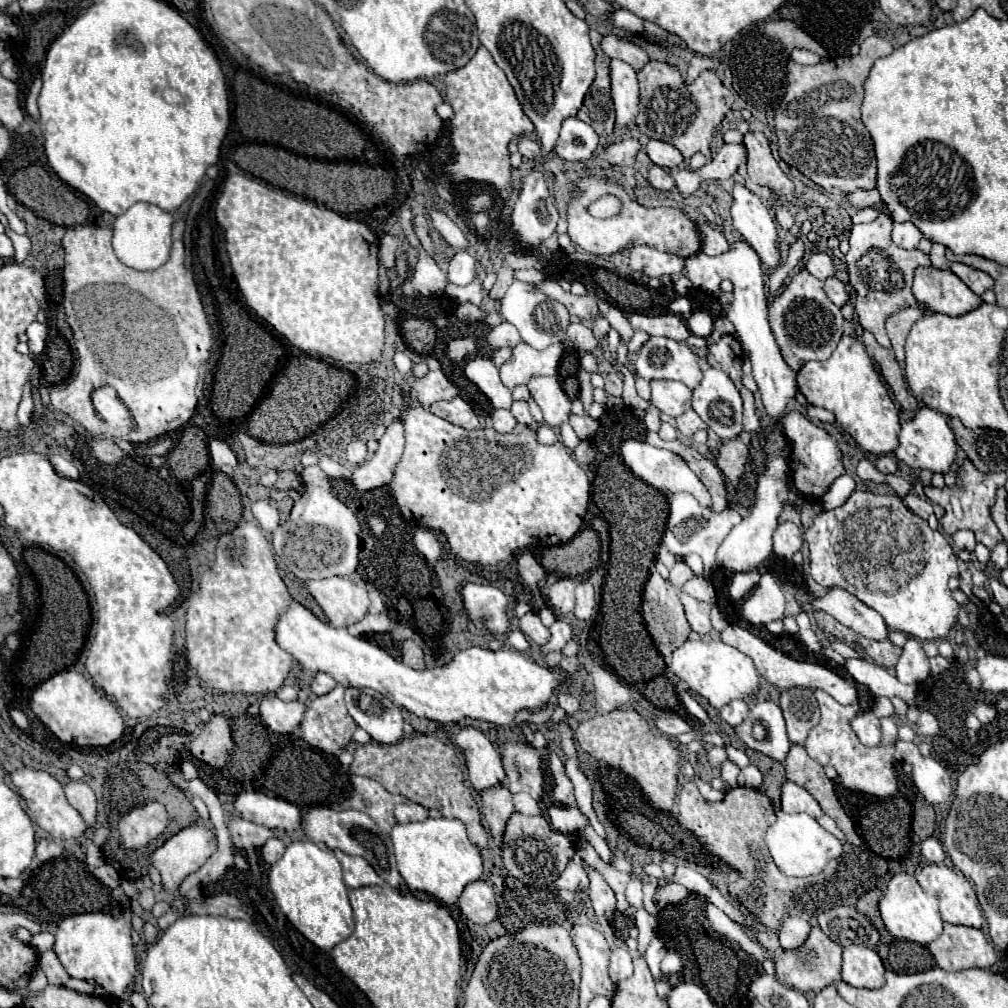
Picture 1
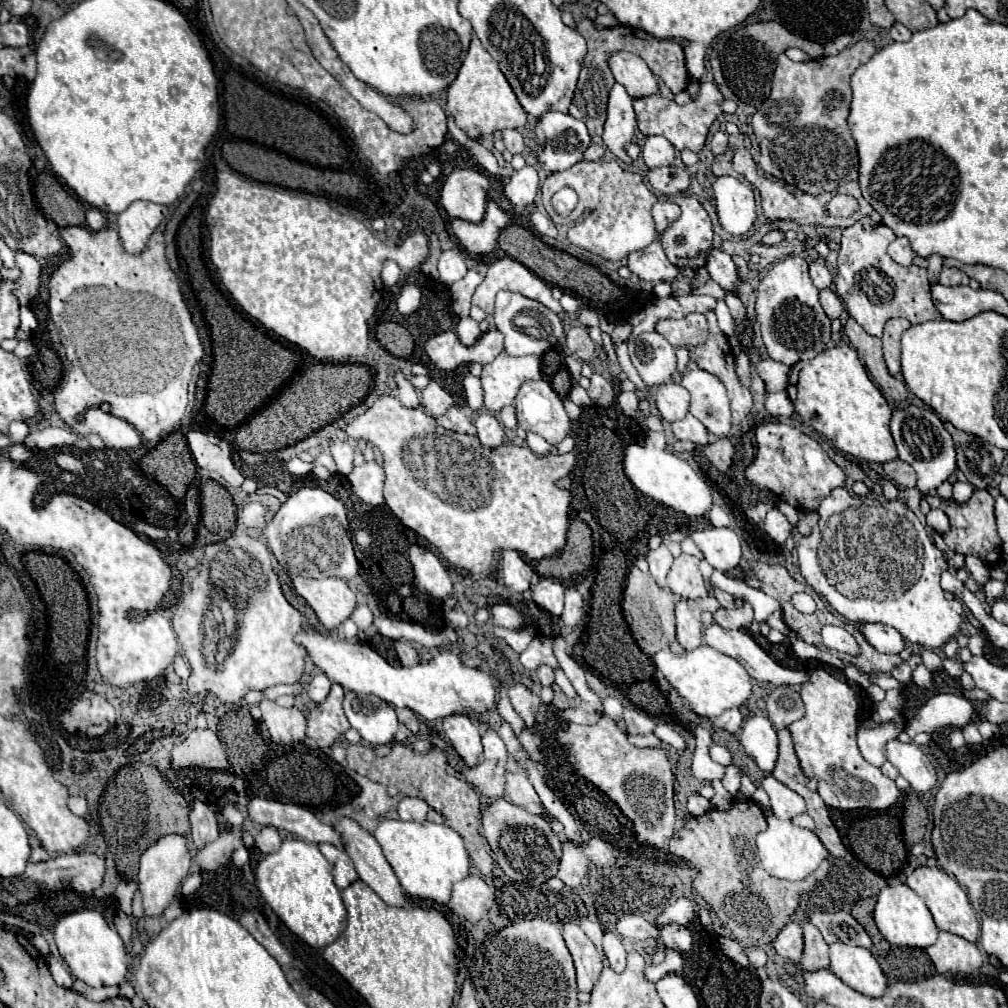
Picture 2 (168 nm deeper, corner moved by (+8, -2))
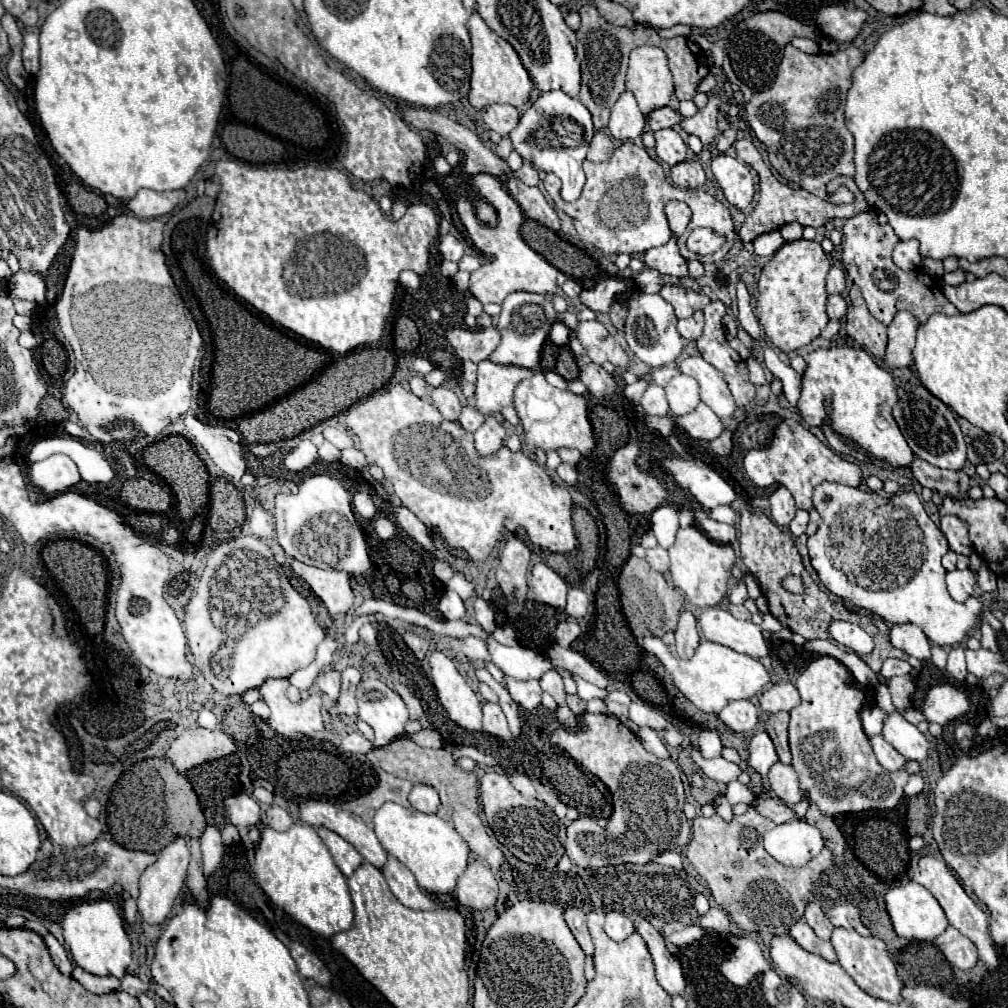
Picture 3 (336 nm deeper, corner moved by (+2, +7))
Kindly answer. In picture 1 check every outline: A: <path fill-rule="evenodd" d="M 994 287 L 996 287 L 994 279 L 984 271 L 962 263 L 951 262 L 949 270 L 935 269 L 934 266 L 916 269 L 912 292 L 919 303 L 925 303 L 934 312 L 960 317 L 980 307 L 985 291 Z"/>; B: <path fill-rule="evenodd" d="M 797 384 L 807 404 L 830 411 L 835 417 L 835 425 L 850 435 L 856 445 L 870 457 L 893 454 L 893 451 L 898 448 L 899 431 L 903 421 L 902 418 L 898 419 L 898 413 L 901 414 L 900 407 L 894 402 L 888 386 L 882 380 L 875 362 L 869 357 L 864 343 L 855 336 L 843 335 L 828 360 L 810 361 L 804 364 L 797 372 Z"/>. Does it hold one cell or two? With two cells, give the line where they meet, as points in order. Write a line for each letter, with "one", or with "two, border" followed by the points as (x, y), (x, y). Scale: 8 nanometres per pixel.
A: two, border (949, 270), (957, 275), (976, 294), (982, 296)
B: one

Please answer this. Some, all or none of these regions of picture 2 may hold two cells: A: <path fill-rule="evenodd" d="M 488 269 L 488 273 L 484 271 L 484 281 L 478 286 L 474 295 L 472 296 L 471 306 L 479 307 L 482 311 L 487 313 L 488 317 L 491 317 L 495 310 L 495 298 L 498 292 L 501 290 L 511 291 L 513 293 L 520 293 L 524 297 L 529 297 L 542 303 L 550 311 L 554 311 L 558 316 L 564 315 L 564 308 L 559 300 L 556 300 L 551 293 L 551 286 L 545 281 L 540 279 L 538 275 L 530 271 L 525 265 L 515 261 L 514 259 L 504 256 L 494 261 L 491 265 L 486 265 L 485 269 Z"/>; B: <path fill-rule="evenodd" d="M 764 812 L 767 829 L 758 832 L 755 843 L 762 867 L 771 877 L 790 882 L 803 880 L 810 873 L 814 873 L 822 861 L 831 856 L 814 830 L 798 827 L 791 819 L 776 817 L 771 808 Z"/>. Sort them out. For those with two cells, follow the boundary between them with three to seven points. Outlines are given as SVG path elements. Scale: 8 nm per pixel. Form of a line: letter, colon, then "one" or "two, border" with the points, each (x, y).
A: one
B: one

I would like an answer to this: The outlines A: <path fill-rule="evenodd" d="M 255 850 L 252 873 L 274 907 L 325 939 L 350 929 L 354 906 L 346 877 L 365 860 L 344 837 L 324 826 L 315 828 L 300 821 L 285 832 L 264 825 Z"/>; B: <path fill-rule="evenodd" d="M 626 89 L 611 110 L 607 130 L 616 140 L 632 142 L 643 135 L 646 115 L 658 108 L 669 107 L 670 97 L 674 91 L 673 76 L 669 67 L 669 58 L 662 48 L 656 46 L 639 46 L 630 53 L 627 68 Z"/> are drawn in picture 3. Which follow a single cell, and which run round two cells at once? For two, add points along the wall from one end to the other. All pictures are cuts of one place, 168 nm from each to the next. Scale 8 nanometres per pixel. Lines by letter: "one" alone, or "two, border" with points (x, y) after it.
A: two, border (316, 828), (315, 831), (328, 850), (333, 862), (346, 876)
B: two, border (627, 91), (631, 93), (645, 116)

